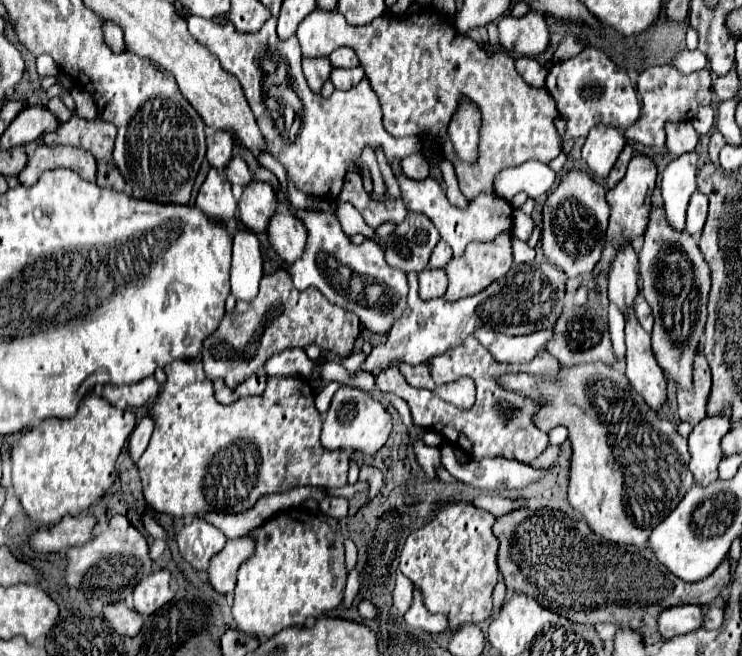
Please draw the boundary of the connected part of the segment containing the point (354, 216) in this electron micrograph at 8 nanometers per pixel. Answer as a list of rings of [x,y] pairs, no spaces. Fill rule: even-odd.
[[[338,203],[336,205],[336,217],[338,217],[338,221],[340,221],[346,235],[362,233],[362,235],[374,239],[374,229],[370,229],[366,225],[364,217],[360,215],[360,211],[352,203]]]

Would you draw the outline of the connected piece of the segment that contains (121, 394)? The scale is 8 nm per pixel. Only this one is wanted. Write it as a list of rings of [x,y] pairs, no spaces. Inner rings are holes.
[[[146,377],[134,385],[122,385],[122,387],[106,387],[108,391],[108,401],[116,403],[116,401],[124,401],[130,407],[142,407],[148,401],[156,399],[156,395],[160,393],[160,385],[156,383],[154,377]]]

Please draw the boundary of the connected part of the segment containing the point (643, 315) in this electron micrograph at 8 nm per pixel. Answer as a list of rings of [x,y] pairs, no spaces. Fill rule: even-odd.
[[[641,290],[636,296],[635,299],[635,311],[636,316],[641,324],[642,328],[648,332],[652,332],[652,313],[650,313],[650,306],[646,302],[646,299],[644,298],[644,295],[642,294]]]

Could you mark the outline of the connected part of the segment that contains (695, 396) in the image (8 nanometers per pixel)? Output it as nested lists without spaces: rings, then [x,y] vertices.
[[[702,353],[696,355],[694,361],[694,387],[690,391],[678,389],[678,413],[682,421],[696,425],[706,417],[706,403],[712,389],[710,367]]]

